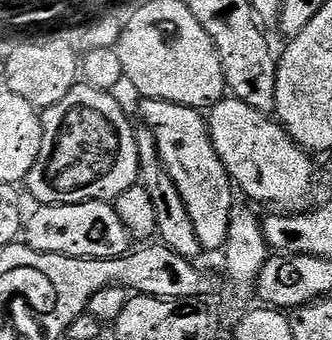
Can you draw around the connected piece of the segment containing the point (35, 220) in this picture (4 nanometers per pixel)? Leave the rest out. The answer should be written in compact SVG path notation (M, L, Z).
M84 201L74 205L37 205L23 225L24 244L47 255L107 259L130 252L129 228L119 219L116 208L108 201Z

